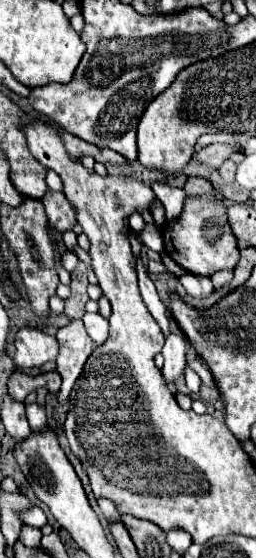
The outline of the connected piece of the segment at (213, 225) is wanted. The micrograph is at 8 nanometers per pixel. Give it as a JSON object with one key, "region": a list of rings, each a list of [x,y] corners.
{"region":[[[215,193],[187,199],[181,217],[163,229],[163,241],[165,253],[193,275],[213,275],[223,269],[233,271],[239,261],[237,239],[227,225],[225,207],[221,205],[221,199],[215,197]]]}

